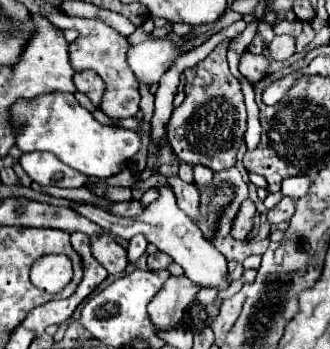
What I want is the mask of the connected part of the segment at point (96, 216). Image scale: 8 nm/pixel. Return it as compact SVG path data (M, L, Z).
M158 183L158 185L154 185L154 189L158 191L158 197L144 209L142 215L132 217L132 219L110 215L108 211L98 209L94 205L80 205L76 211L80 215L84 215L86 219L98 223L102 229L108 229L116 237L122 237L126 241L132 239L136 233L142 233L148 243L156 245L160 251L168 253L178 265L182 265L184 275L188 279L192 279L194 283L202 283L204 287L226 289L228 287L228 281L226 281L226 275L228 275L226 263L228 261L226 261L226 257L202 235L202 231L198 229L198 225L184 211L180 211L180 207L176 203L176 197L174 197L174 191L172 191L170 185Z

